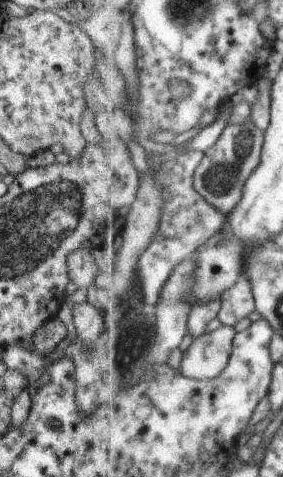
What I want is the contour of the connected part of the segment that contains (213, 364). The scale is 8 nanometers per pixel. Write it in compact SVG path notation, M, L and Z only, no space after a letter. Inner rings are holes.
M221 325L194 339L182 356L181 372L194 380L218 378L229 366L237 334L234 327Z

